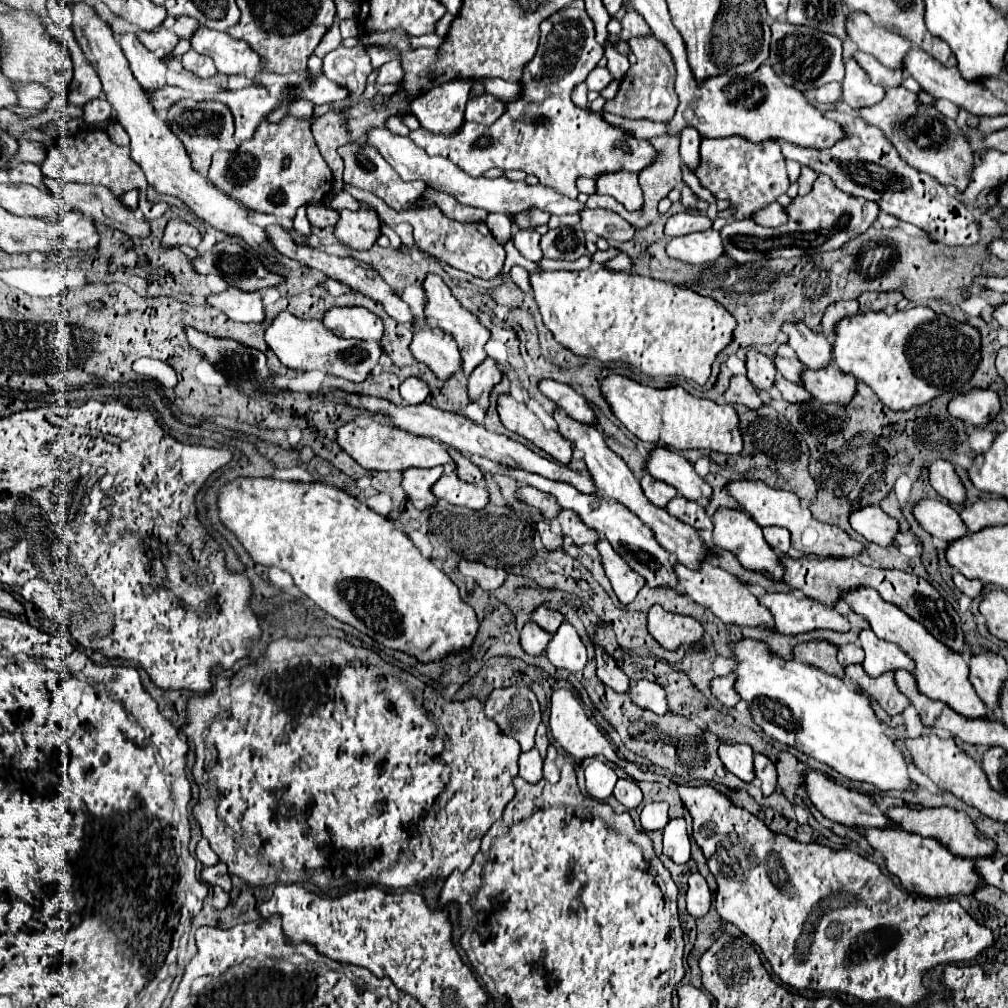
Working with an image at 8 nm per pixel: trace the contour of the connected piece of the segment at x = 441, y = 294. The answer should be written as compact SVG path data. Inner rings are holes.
M429 274L423 282L425 288L425 296L427 296L427 306L425 306L425 318L429 318L429 322L435 324L435 328L443 330L445 334L451 334L455 338L455 342L459 344L459 354L461 354L461 362L463 362L463 374L469 376L471 370L475 370L475 366L479 366L479 362L483 362L487 358L485 354L485 344L489 340L489 330L483 328L479 324L479 320L467 312L451 294L451 290L447 288L447 284L443 282L441 276L437 274Z

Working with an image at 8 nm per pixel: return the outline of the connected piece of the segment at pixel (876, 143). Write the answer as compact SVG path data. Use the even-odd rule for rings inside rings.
M829 110L823 112L823 116L839 122L843 126L845 138L841 138L835 146L827 150L811 150L803 146L791 146L791 142L775 140L781 146L785 158L797 160L799 164L809 166L817 174L827 174L839 190L851 196L879 202L883 212L927 230L939 242L971 246L979 240L977 220L969 214L965 204L961 204L947 190L947 186L903 162L879 128L867 124L863 118L859 118L859 114L849 110Z

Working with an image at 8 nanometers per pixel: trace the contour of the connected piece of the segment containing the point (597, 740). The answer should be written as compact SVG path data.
M565 688L553 692L553 698L551 698L551 718L549 718L549 728L551 728L551 734L553 734L555 742L557 742L567 754L571 754L571 756L575 756L575 758L605 756L609 762L621 766L631 778L635 778L635 780L647 780L645 772L641 772L639 768L631 766L631 762L621 760L621 758L613 752L609 740L607 740L607 738L599 732L599 728L597 728L593 722L589 722L589 718L585 716L585 710L583 710L581 702L579 702L569 690L565 690Z

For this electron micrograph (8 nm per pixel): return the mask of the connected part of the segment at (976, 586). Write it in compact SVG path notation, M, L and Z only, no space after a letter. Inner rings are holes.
M959 572L953 574L953 582L955 582L955 586L957 586L963 594L967 594L969 598L977 598L977 596L981 594L981 590L983 590L983 584L981 584L979 580L969 580L969 578L965 578L965 576L959 574Z

